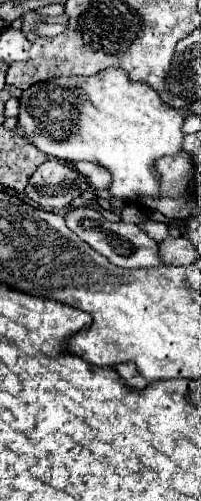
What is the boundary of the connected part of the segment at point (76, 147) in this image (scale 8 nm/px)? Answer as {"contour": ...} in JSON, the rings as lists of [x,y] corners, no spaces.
{"contour":[[[118,67],[104,69],[92,77],[58,77],[48,79],[44,83],[36,83],[28,87],[20,99],[20,115],[18,115],[20,127],[24,129],[24,137],[30,139],[40,151],[44,151],[48,157],[56,159],[70,159],[70,161],[98,161],[102,167],[106,167],[112,173],[112,185],[110,193],[116,199],[122,199],[126,203],[138,201],[140,197],[158,197],[160,183],[154,179],[150,167],[158,159],[166,155],[176,155],[182,151],[182,123],[184,117],[180,111],[168,107],[160,95],[148,87],[144,81],[130,81],[128,73]]]}

